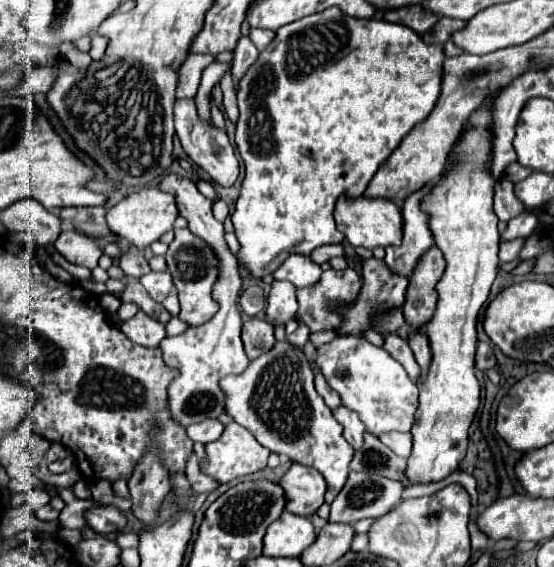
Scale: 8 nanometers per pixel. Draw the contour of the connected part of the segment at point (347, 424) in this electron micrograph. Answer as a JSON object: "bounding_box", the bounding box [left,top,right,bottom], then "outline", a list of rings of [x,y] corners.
{"bounding_box":[333,407,365,449],"outline":[[[339,407],[333,411],[333,417],[343,425],[343,437],[353,445],[353,449],[361,449],[363,447],[363,433],[365,433],[365,427],[363,423],[359,421],[357,413],[349,411],[347,407]]]}

